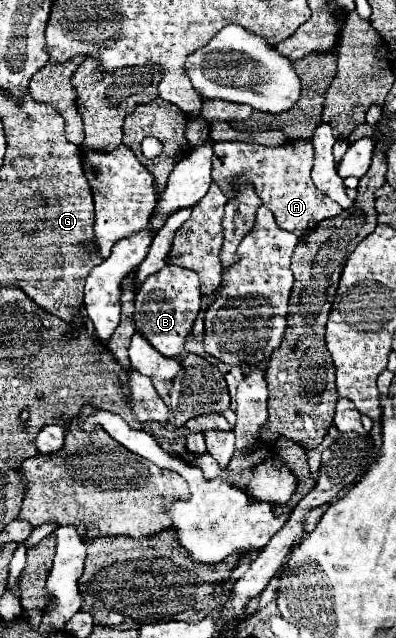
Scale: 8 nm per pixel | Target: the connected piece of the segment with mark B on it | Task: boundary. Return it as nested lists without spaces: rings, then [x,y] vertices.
[[[165,264],[153,276],[161,276],[161,290],[143,290],[143,286],[153,284],[141,284],[141,292],[137,294],[137,304],[141,306],[141,312],[135,312],[133,316],[135,330],[163,356],[179,358],[185,350],[185,340],[193,330],[193,322],[201,310],[199,276],[197,272],[191,272],[177,264]]]

